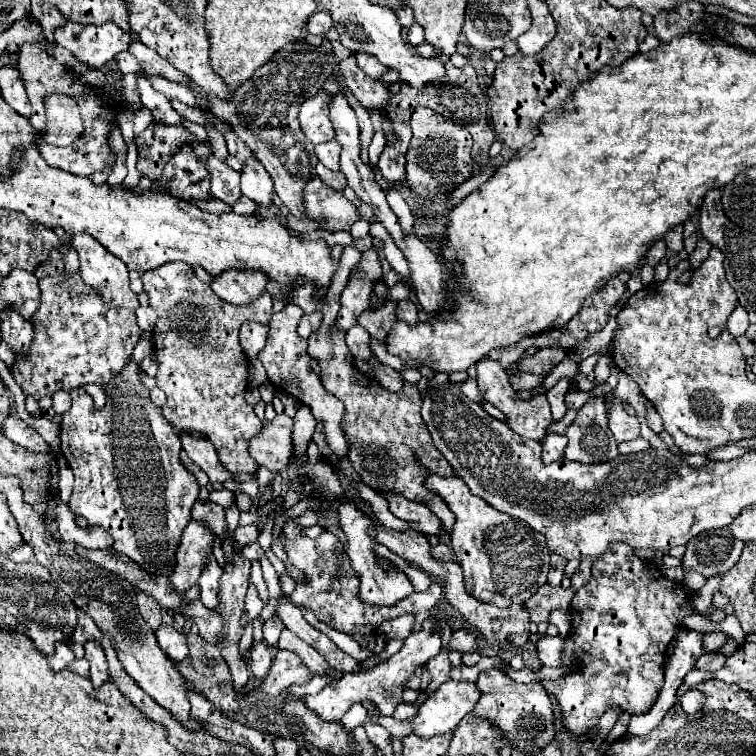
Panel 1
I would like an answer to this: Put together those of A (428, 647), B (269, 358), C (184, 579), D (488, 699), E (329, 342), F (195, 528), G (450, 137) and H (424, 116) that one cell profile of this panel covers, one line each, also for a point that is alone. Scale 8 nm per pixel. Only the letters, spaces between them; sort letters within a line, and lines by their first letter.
A
B
C F
D
E
G H

